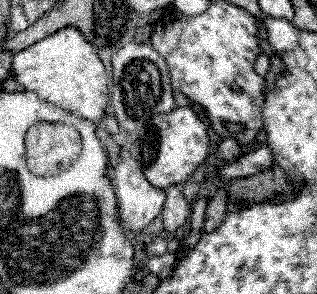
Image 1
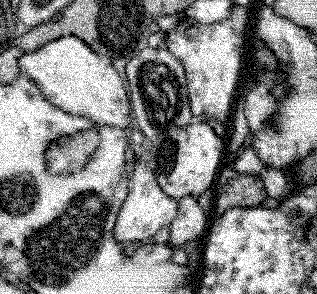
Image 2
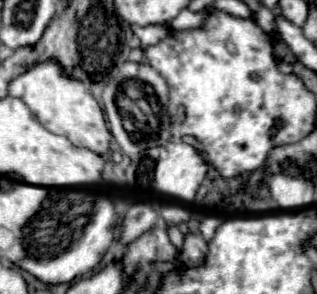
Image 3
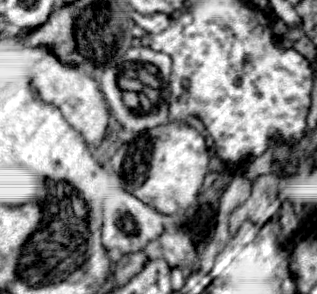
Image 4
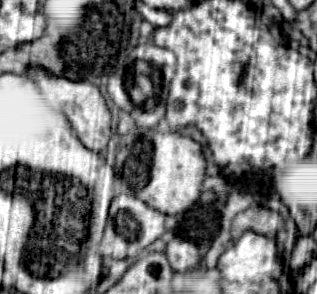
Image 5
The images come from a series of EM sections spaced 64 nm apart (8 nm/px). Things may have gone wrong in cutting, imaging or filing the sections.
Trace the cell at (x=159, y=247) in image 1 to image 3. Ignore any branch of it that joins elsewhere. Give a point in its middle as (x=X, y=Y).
(x=136, y=222)

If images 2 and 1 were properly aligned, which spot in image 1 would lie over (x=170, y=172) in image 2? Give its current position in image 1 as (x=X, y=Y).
(x=153, y=167)

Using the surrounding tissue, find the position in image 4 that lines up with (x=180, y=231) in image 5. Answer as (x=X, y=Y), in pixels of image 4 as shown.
(x=179, y=237)

